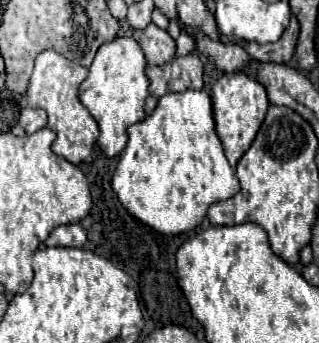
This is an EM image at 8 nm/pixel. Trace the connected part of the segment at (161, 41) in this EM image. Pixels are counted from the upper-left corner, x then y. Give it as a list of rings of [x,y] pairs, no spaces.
[[[150,23],[140,35],[140,47],[148,65],[164,65],[174,59],[176,43],[174,39],[154,23]]]

